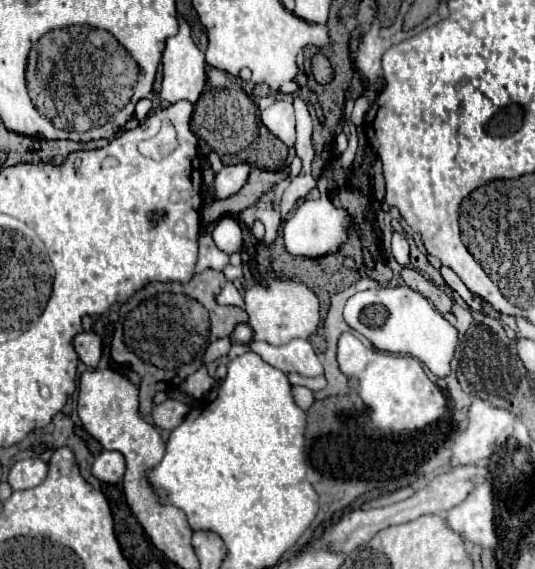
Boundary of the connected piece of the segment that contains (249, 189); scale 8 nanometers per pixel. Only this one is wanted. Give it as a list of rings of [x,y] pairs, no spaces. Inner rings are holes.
[[[289,160],[286,161],[286,168],[282,172],[268,172],[268,170],[252,170],[248,176],[248,182],[240,188],[240,192],[236,192],[234,196],[226,198],[226,200],[216,200],[212,204],[206,204],[202,208],[202,222],[204,224],[212,224],[218,222],[222,216],[236,216],[238,212],[246,210],[248,206],[256,204],[258,198],[270,190],[272,186],[276,186],[278,182],[282,182],[288,176]]]

